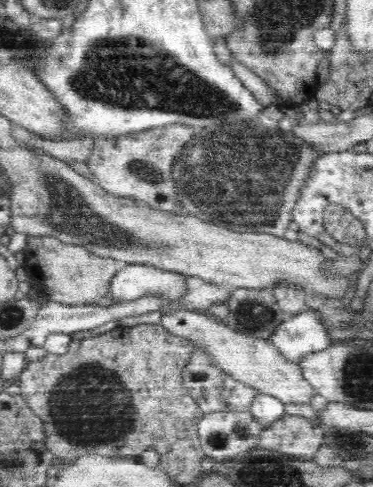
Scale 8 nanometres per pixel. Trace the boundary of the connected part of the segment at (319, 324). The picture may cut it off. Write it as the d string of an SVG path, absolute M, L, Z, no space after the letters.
M309 308L298 315L286 316L268 340L284 357L295 363L308 354L329 348L333 343L320 313Z

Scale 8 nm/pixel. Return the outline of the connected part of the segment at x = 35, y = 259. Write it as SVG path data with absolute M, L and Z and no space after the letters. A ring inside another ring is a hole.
M29 235L23 253L29 284L52 301L72 306L94 305L104 296L108 297L110 280L125 265L123 261L96 256L84 247L64 244L51 236Z

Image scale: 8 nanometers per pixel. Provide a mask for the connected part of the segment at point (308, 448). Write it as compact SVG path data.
M285 414L266 427L260 435L259 447L278 451L290 458L312 460L322 446L324 431L304 416Z

